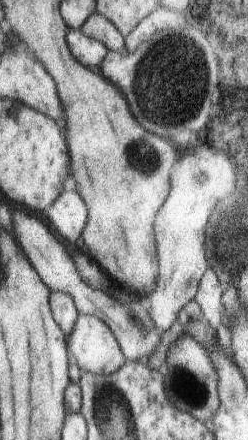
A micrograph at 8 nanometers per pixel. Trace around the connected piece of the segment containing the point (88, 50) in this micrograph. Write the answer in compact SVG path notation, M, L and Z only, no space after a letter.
M73 30L68 37L75 55L89 67L102 66L111 53L110 45L85 33L85 30Z

